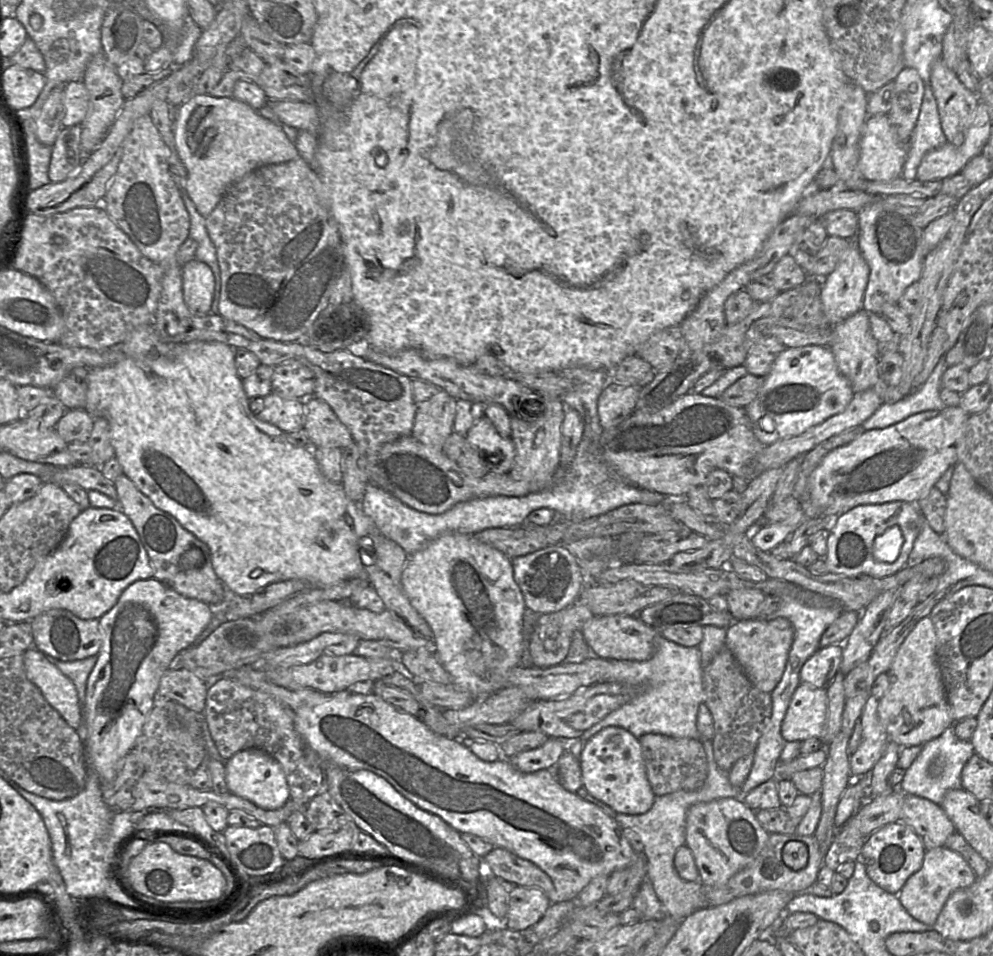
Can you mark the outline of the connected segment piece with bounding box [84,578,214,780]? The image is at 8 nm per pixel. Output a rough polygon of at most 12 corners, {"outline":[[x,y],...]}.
{"outline":[[158,579],[99,618],[84,706],[111,780],[213,614]]}

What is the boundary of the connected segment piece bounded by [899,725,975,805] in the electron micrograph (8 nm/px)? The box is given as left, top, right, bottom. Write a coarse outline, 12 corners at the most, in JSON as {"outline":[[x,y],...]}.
{"outline":[[954,725],[922,745],[899,789],[940,805],[975,751]]}

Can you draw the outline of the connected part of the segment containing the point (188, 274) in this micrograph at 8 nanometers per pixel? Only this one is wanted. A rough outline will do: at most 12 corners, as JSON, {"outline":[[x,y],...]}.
{"outline":[[195,259],[181,268],[183,299],[197,317],[209,314],[211,269]]}

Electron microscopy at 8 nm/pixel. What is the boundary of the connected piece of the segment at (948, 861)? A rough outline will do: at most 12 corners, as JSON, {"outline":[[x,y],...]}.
{"outline":[[945,846],[925,851],[898,897],[932,925],[976,874]]}

